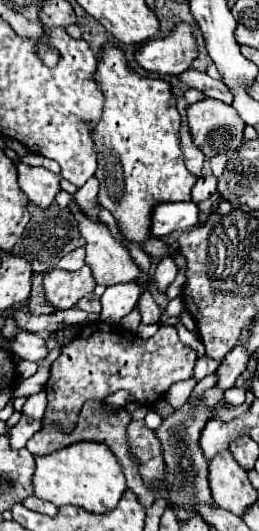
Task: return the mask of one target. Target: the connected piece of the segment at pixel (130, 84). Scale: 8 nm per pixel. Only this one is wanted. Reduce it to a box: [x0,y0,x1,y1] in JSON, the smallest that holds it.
[90,44,196,256]

